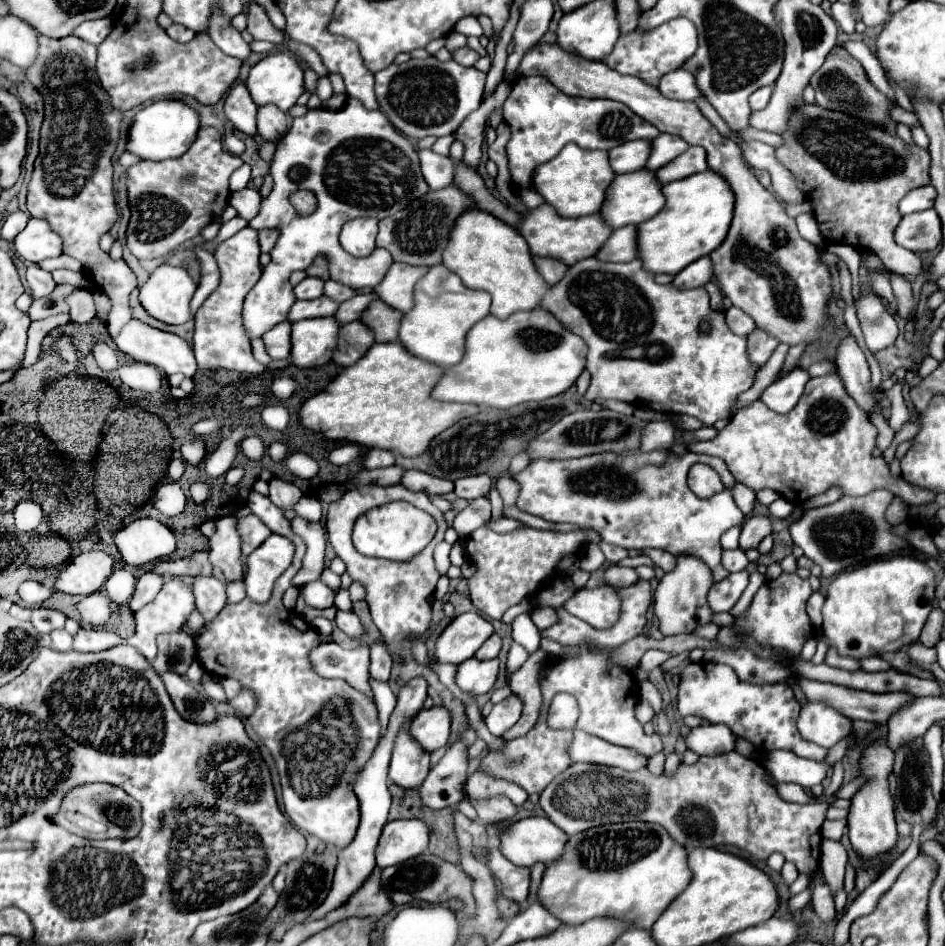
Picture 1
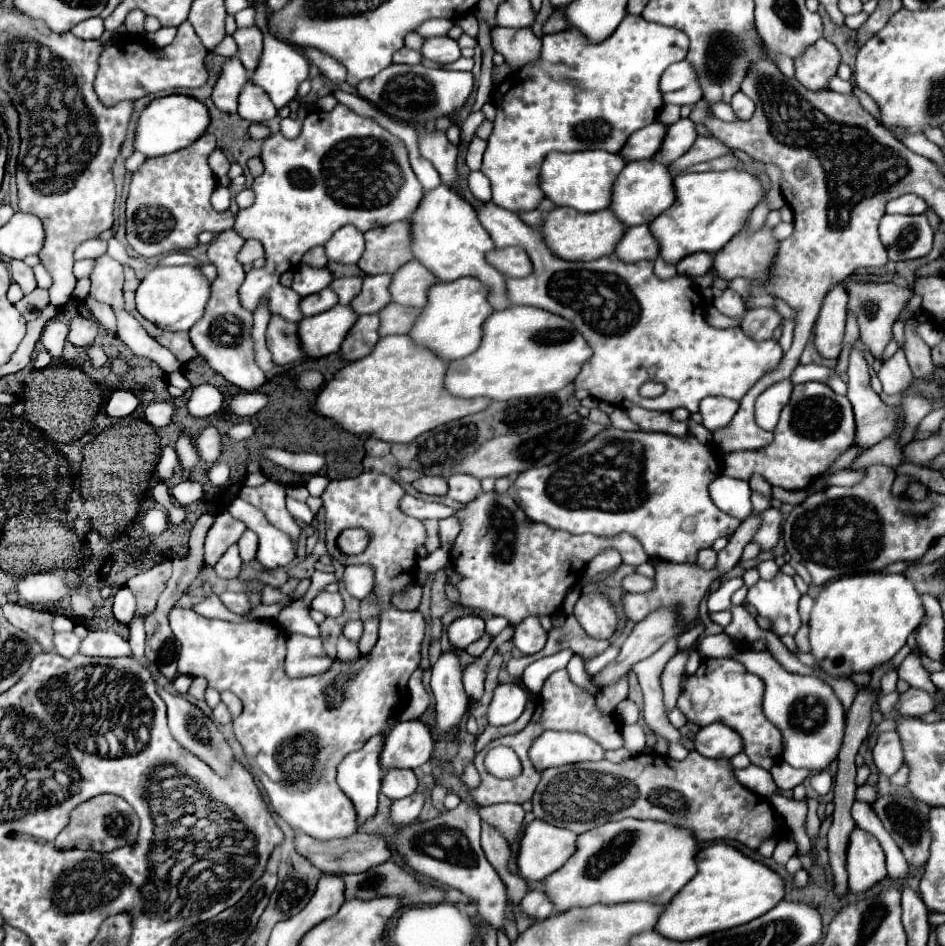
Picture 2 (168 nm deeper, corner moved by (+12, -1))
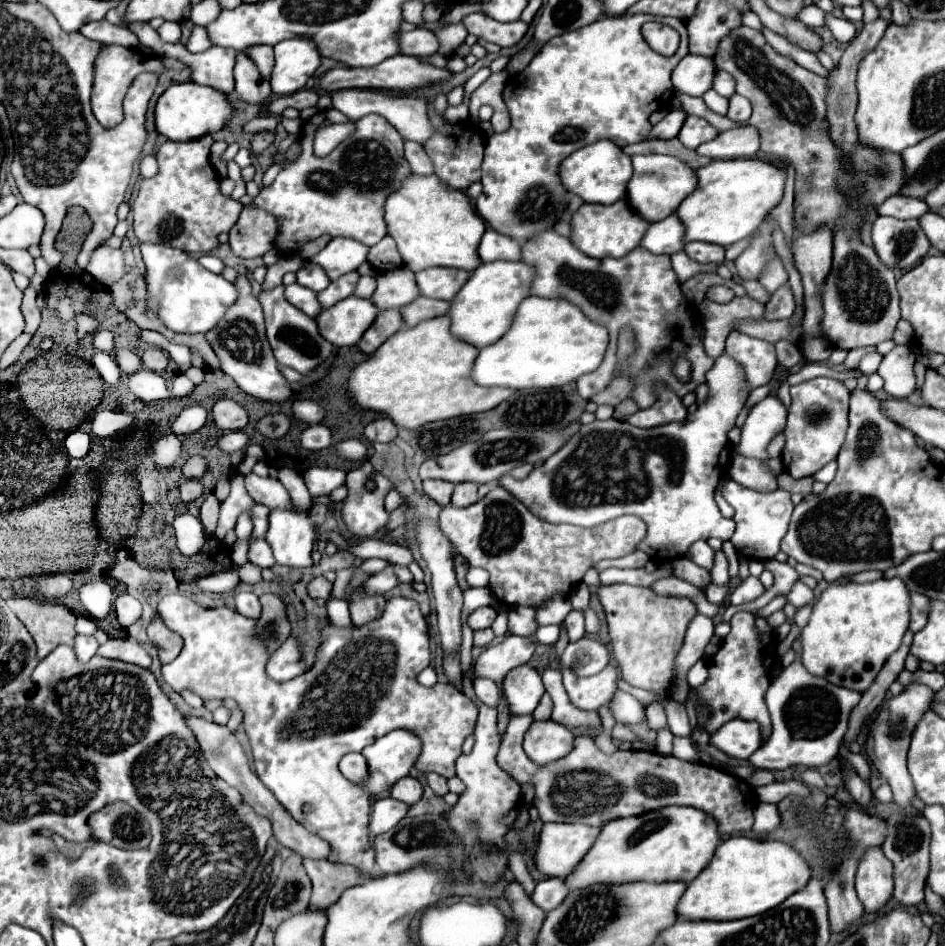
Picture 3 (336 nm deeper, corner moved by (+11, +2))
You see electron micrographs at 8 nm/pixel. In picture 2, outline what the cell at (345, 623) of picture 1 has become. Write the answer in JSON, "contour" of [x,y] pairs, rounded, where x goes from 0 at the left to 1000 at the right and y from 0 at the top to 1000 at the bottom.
{"contour":[[[341,624],[341,626],[330,634],[330,643],[332,643],[332,645],[343,647],[345,651],[356,653],[356,651],[360,651],[360,649],[362,649],[362,645],[364,645],[362,630],[360,630],[358,626],[356,626],[356,628],[351,628],[351,626]]]}

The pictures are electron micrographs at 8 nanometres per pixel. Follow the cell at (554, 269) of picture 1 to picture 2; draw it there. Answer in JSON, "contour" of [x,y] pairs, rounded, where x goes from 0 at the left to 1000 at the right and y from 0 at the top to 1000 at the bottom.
{"contour":[[[531,262],[531,264],[519,264],[514,268],[514,275],[529,285],[529,290],[538,294],[554,294],[563,285],[563,277],[559,268],[552,262]]]}

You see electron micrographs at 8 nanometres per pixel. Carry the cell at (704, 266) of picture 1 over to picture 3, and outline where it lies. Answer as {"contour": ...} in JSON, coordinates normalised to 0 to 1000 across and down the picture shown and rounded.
{"contour":[[[727,257],[723,263],[733,276],[740,278],[765,278],[767,276],[767,263],[754,257]]]}

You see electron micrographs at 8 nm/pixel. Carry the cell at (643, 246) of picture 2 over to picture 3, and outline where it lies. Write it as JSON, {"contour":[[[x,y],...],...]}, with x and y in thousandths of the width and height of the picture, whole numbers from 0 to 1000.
{"contour":[[[708,227],[706,232],[687,238],[676,261],[693,270],[710,270],[723,263],[723,246],[725,240],[716,232],[716,227]]]}

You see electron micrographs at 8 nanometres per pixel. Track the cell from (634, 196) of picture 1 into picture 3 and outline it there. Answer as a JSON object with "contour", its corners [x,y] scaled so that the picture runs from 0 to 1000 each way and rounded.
{"contour":[[[672,164],[670,166],[670,187],[663,196],[663,212],[670,219],[670,223],[674,223],[674,227],[697,227],[697,229],[680,229],[685,234],[699,234],[704,232],[702,227],[710,227],[714,225],[716,217],[735,200],[738,196],[738,187],[735,181],[719,170],[716,166],[708,166],[708,164]]]}

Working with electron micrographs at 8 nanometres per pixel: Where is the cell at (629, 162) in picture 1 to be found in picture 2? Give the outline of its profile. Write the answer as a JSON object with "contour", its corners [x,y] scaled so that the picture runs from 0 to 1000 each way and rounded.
{"contour":[[[690,129],[679,137],[675,137],[673,142],[669,142],[669,146],[665,146],[660,159],[656,159],[656,165],[662,171],[690,167],[696,161],[703,144],[705,144],[705,133],[698,129]]]}

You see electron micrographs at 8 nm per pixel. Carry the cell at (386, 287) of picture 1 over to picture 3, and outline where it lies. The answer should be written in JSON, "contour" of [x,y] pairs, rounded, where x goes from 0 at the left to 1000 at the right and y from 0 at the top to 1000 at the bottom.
{"contour":[[[452,282],[443,289],[439,289],[443,310],[448,314],[469,316],[469,318],[477,318],[479,312],[494,297],[494,293],[496,293],[494,286],[475,284],[475,282]]]}

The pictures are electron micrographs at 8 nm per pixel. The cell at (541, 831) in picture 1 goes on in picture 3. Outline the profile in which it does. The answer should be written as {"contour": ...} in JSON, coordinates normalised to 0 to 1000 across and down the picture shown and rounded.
{"contour":[[[575,870],[566,897],[566,916],[579,927],[600,927],[634,883],[634,874]]]}

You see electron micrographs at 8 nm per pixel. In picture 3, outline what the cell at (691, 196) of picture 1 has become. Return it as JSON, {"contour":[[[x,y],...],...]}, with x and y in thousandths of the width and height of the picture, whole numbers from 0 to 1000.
{"contour":[[[805,168],[752,170],[748,177],[738,179],[735,185],[740,189],[735,202],[725,208],[714,223],[725,240],[725,257],[748,255],[771,261],[778,255],[797,248],[829,208],[831,181]]]}

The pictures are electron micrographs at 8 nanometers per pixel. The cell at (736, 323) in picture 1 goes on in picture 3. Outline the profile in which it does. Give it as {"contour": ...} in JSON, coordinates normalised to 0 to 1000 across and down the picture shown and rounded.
{"contour":[[[759,301],[759,303],[750,303],[748,305],[748,314],[752,318],[757,318],[757,320],[771,320],[778,314],[778,310],[767,301]]]}

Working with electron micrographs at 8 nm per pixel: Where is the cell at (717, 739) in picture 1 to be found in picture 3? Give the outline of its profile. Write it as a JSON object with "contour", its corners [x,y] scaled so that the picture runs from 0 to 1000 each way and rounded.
{"contour":[[[776,760],[752,775],[750,785],[778,802],[790,802],[805,790],[805,775],[799,762]]]}

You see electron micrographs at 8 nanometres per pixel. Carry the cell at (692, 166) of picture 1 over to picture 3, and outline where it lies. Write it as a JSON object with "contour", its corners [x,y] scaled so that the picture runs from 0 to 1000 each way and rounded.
{"contour":[[[782,134],[782,136],[774,136],[774,138],[765,138],[761,141],[752,151],[746,151],[746,153],[752,153],[752,168],[784,168],[784,166],[799,166],[803,162],[803,143],[797,134]]]}

